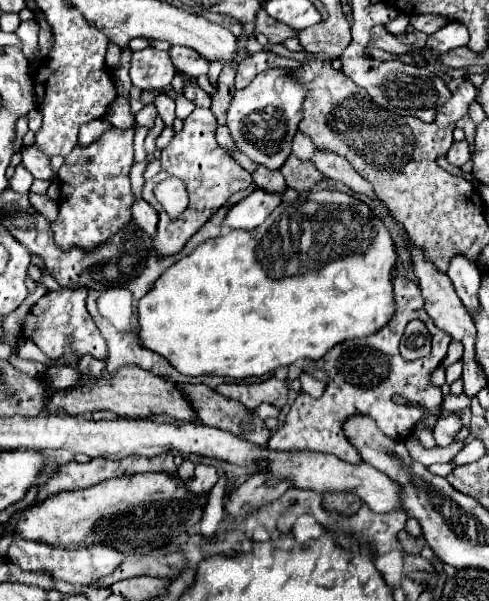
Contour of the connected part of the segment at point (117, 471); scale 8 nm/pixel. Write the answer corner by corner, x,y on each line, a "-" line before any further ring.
164,453
164,455
158,455
158,457
138,457
138,455
132,455
128,459
120,459
120,461
110,461
110,459
102,459
102,457
94,457
90,459
88,463
76,463
76,461
70,461
66,465
62,465
58,469
56,475
52,475
44,485
38,487
38,501
44,501
60,491
74,491
74,489
82,489
82,487
92,487
104,479
110,479
110,477
122,477
122,475
136,475
136,473
164,473
164,475
174,475
176,473
176,465
174,465
174,455
172,453

